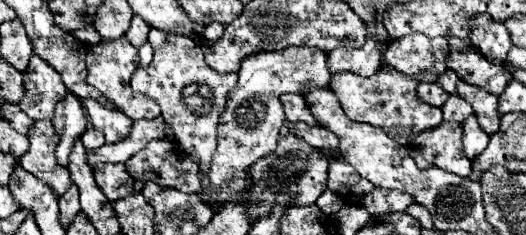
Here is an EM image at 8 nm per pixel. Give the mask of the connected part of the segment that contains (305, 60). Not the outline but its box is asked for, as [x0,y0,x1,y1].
[208,47,328,203]

